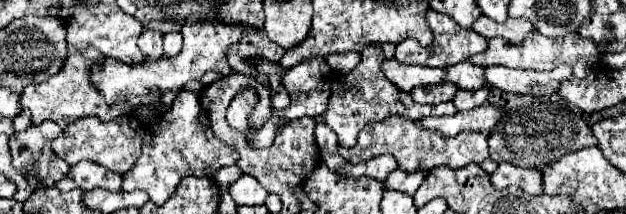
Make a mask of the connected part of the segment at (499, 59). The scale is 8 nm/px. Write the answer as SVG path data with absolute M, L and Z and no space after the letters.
M531 32L531 36L527 36L523 40L523 44L519 44L519 46L515 46L503 38L491 38L487 50L481 52L479 56L471 56L469 62L483 66L483 68L509 66L509 68L533 68L533 70L553 70L557 64L567 64L567 66L571 66L571 70L577 78L585 78L597 68L599 58L601 58L601 54L593 40L581 38L577 34L569 34L569 36L561 36L561 38L547 38L547 36L541 36L539 32Z

